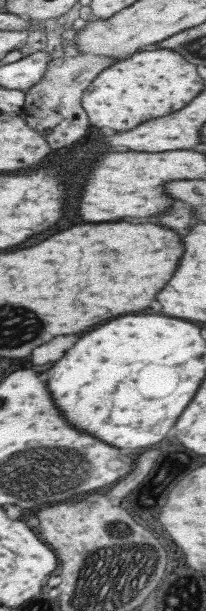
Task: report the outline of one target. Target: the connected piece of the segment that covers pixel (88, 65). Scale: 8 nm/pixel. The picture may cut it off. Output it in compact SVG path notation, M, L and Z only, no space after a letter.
M95 54L52 59L43 77L25 92L25 105L21 110L22 115L27 117L28 126L41 132L46 137L50 148L64 148L80 140L90 126L88 124L90 119L81 105L83 92L86 92L100 72L116 61L118 60L114 60L111 56Z

